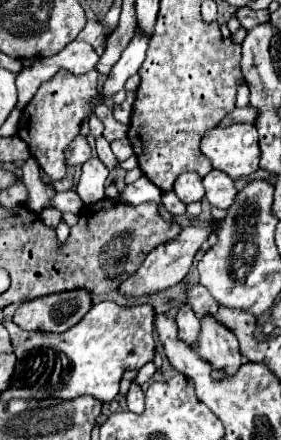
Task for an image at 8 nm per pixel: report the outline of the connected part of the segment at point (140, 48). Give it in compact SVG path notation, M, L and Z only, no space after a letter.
M142 31L134 33L128 47L122 51L122 57L112 67L112 71L110 71L110 75L108 75L106 83L104 83L104 89L102 89L102 97L116 95L120 89L124 89L126 79L132 77L134 73L138 73L138 69L140 69L140 65L144 61L146 49L148 49L148 41L150 41L150 35L146 35Z

